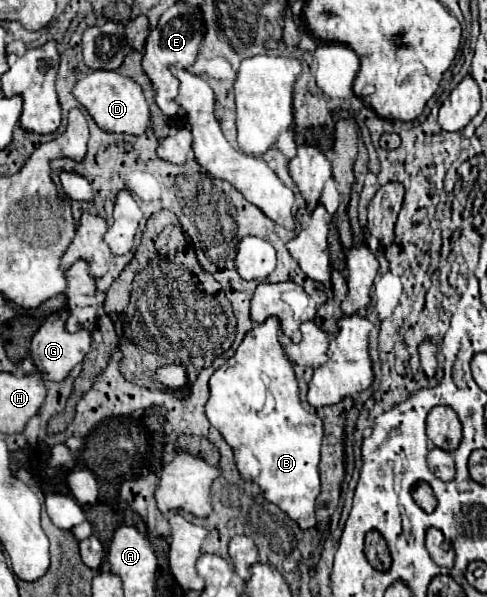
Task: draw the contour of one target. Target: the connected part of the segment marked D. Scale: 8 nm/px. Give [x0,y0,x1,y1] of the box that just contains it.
[73,71,149,135]

